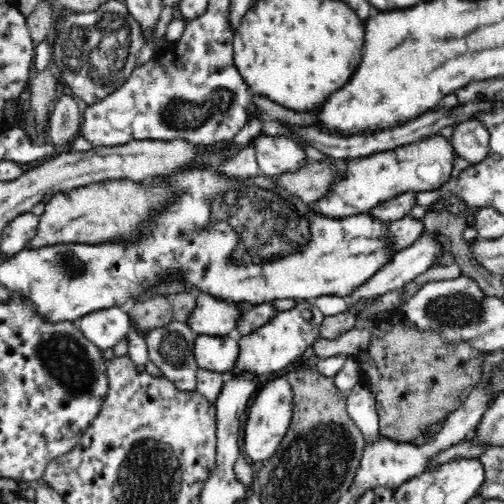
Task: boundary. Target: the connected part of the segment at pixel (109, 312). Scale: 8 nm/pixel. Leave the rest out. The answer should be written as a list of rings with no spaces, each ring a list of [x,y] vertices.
[[[112,307],[85,314],[80,324],[84,337],[102,351],[114,348],[127,338],[131,318],[128,312]]]

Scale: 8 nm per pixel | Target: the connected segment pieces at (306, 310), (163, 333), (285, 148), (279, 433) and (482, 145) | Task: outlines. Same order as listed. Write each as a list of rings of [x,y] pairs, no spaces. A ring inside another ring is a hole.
[[[301,300],[287,310],[276,312],[264,326],[258,327],[243,337],[238,337],[239,354],[235,362],[234,374],[278,372],[278,370],[286,368],[290,362],[300,360],[300,354],[306,348],[310,348],[312,342],[320,337],[318,328],[320,328],[324,317],[313,301],[304,302]]]
[[[170,322],[166,326],[146,330],[142,332],[147,344],[148,358],[170,382],[173,382],[180,390],[186,392],[196,391],[198,363],[195,359],[194,345],[196,333],[184,322]]]
[[[257,134],[250,140],[254,156],[263,174],[275,176],[286,172],[296,172],[308,160],[304,150],[287,136]]]
[[[284,376],[268,381],[253,396],[244,424],[244,452],[253,462],[266,462],[274,457],[291,423],[293,408],[292,385]]]
[[[470,119],[454,125],[450,145],[457,157],[471,165],[482,162],[489,153],[489,134],[484,123]]]

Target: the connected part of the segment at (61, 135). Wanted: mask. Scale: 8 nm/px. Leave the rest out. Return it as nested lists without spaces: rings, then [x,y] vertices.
[[[59,96],[50,120],[50,143],[66,149],[82,132],[83,105],[74,96]]]

